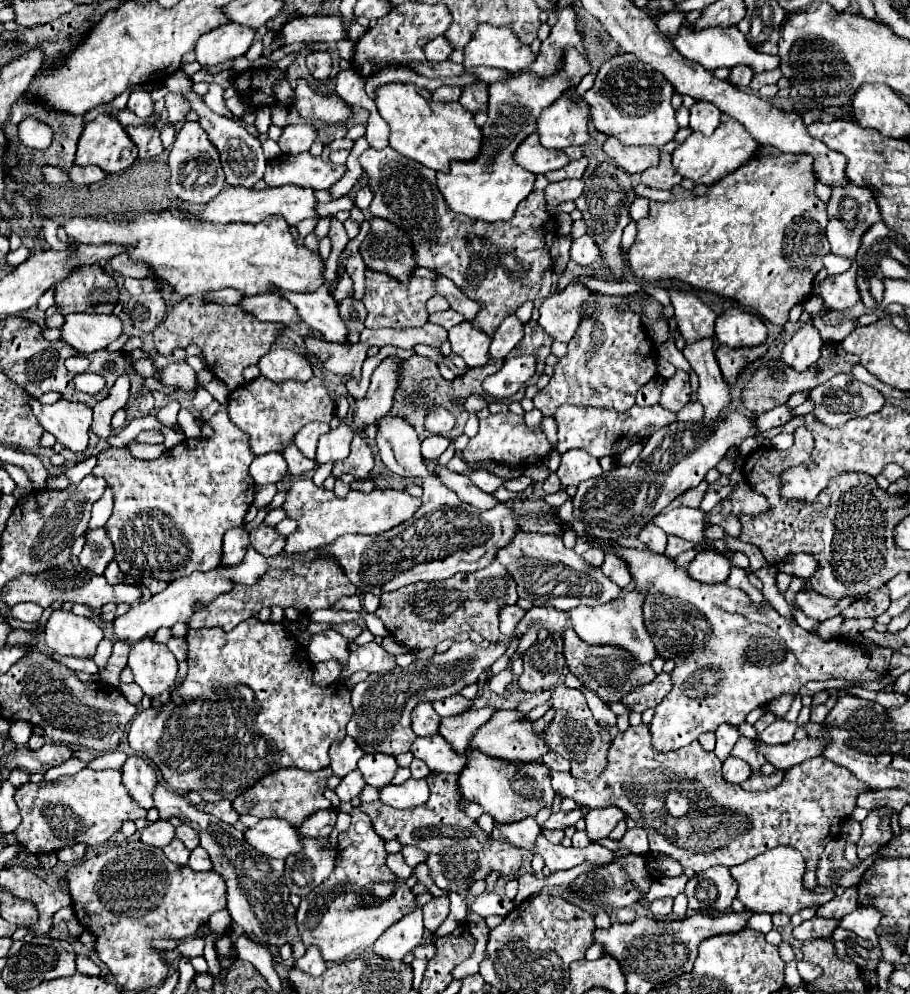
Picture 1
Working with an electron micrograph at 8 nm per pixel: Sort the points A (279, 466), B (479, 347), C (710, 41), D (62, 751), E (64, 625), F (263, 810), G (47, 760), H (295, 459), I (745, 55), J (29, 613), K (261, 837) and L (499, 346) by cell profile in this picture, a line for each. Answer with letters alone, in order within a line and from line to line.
A
B
C I
D G
E
F
H
J
K
L

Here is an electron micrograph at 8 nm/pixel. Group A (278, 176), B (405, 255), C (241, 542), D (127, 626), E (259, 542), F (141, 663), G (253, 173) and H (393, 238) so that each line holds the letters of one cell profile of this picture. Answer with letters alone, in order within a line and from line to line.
A
B H
C
D
E
F
G

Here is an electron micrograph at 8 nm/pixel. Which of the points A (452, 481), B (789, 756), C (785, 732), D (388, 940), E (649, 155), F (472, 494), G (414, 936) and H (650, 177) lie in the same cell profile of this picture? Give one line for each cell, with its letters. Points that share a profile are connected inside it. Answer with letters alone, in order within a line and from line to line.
A F
B
C
D G
E
H

